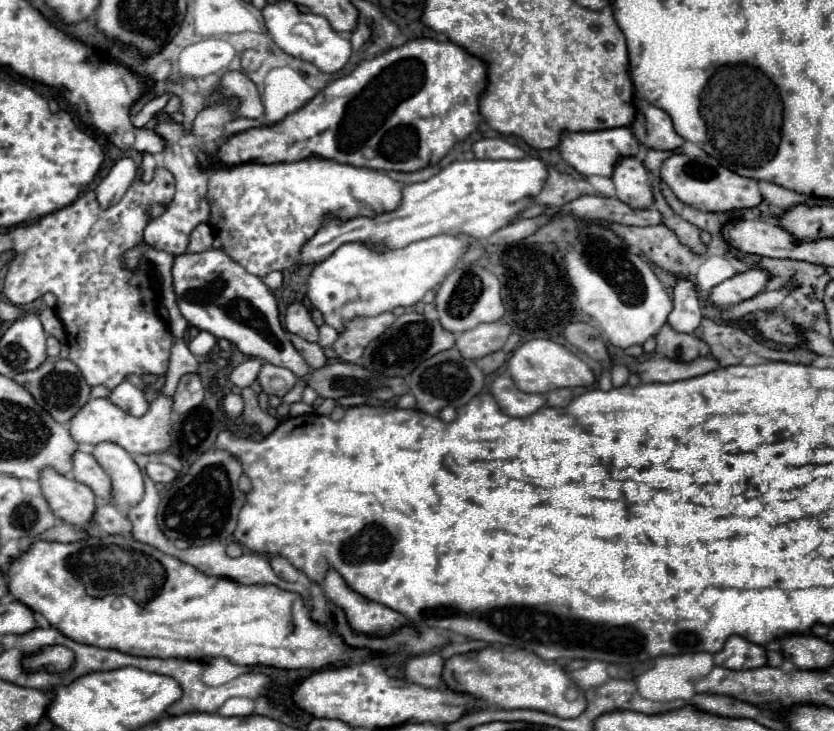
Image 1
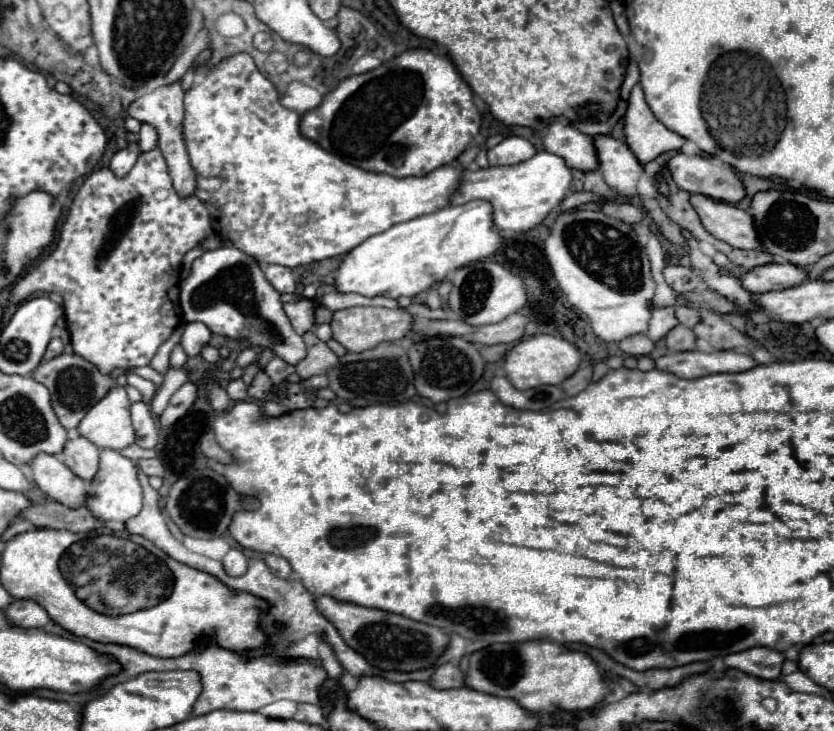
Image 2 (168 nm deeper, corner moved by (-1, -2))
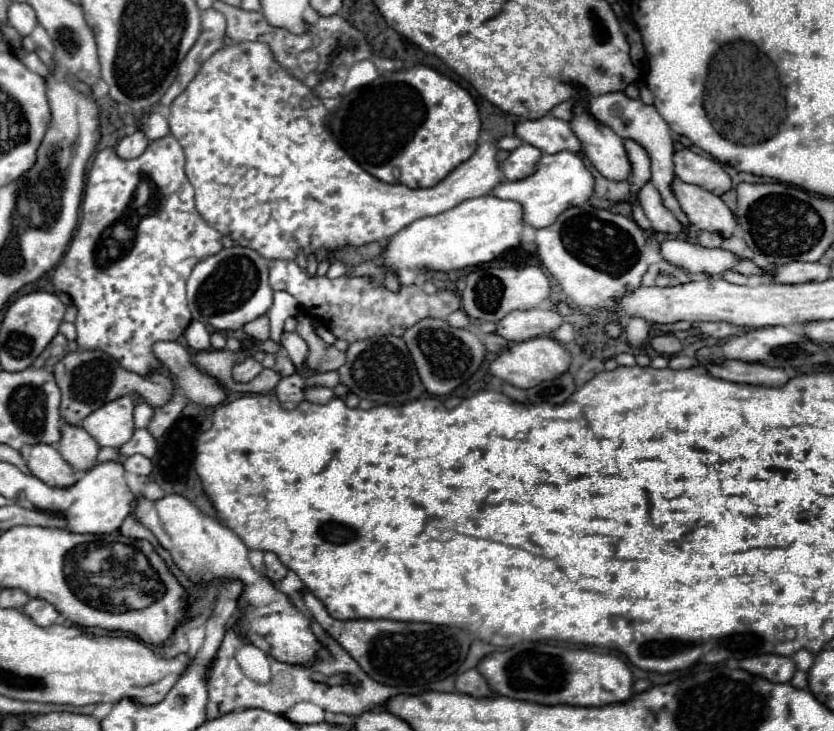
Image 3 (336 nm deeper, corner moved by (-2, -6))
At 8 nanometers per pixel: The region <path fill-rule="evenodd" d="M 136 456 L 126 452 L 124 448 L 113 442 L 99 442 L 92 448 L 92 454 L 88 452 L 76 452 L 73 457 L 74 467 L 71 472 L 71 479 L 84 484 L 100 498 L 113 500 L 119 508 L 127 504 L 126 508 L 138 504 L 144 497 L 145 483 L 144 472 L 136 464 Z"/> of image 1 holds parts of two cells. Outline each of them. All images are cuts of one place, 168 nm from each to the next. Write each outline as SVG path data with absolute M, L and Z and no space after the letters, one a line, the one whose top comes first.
M99 442L92 448L92 456L112 481L112 500L119 508L138 504L144 497L144 472L136 464L136 456L113 442Z
M76 452L73 464L71 479L88 486L96 496L100 496L104 500L112 500L112 481L92 454Z

